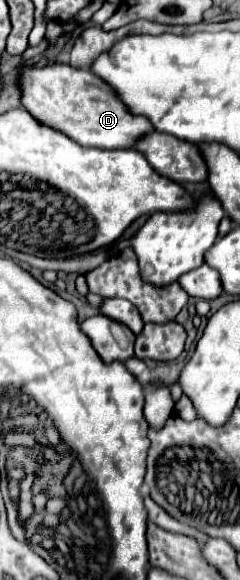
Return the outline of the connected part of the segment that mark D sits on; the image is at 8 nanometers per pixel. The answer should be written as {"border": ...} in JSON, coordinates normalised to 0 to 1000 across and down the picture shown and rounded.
{"border":[[[250,107],[183,114],[183,117],[92,117],[83,148],[92,148],[92,183],[125,197],[142,197],[142,203],[158,203],[175,214],[200,214],[200,217],[267,228],[275,234],[292,234],[300,241],[317,241],[342,252],[383,252],[383,255],[558,255],[583,238],[642,228],[642,217],[625,217],[608,200],[550,197],[517,183],[500,166],[467,155],[467,148],[425,141],[425,134],[383,128],[367,117],[317,121],[317,117],[300,117],[283,110],[250,110]]]}

